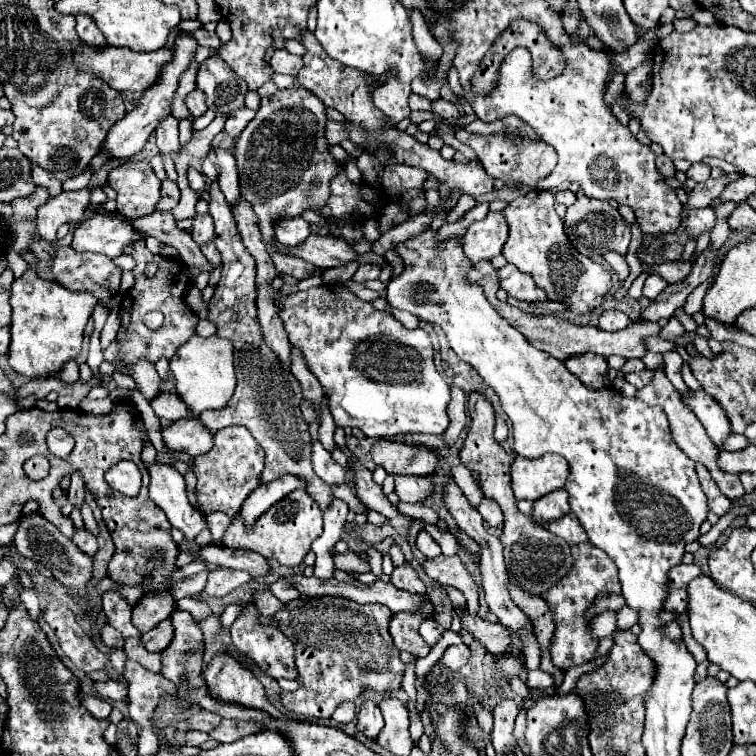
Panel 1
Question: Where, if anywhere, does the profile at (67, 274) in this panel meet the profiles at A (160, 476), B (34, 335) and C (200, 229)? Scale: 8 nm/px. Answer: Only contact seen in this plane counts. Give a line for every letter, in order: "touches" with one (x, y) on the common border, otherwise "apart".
A: apart
B: touches (74, 290)
C: apart

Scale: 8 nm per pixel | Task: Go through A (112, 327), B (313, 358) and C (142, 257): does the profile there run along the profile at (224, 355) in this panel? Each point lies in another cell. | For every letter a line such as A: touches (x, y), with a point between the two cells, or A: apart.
A: apart
B: apart
C: touches (181, 345)

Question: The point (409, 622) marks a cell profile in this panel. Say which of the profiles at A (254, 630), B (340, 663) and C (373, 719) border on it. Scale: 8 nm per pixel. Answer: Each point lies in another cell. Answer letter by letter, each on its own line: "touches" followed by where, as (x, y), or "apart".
A: apart
B: touches (391, 634)
C: apart

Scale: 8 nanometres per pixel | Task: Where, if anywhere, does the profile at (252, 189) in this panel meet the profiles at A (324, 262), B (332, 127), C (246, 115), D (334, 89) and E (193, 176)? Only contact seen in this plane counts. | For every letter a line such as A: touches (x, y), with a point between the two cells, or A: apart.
A: touches (291, 256)
B: touches (324, 132)
C: touches (246, 126)
D: touches (312, 92)
E: apart

